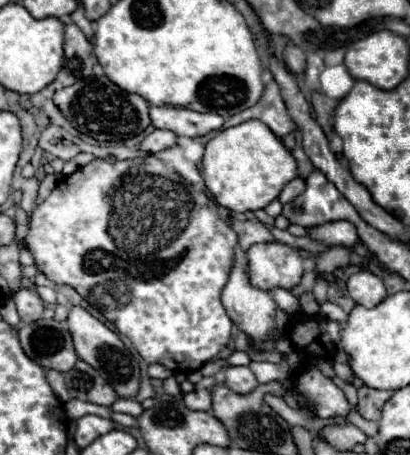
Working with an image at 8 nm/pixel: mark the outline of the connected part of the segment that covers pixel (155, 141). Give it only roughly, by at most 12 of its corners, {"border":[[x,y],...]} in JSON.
{"border":[[173,131],[149,133],[139,145],[145,153],[157,153],[177,143]]}

